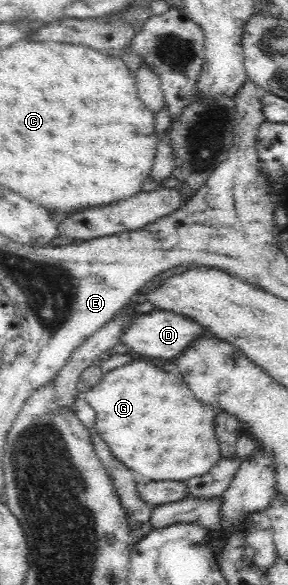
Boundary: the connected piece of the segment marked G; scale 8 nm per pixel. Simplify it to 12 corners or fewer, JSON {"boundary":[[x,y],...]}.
{"boundary":[[134,361],[85,393],[93,433],[144,481],[222,457],[216,411]]}

